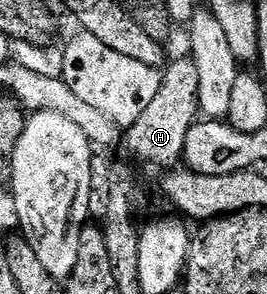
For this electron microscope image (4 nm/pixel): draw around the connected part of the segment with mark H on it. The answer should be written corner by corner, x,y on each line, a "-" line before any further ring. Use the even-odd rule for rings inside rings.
190,56
178,58
161,71
162,83
157,95
152,99
144,114
125,131
126,146
138,158
151,162
159,168
174,168
183,161
184,140
188,130
199,121
200,109
197,92
199,91
199,73
194,59

